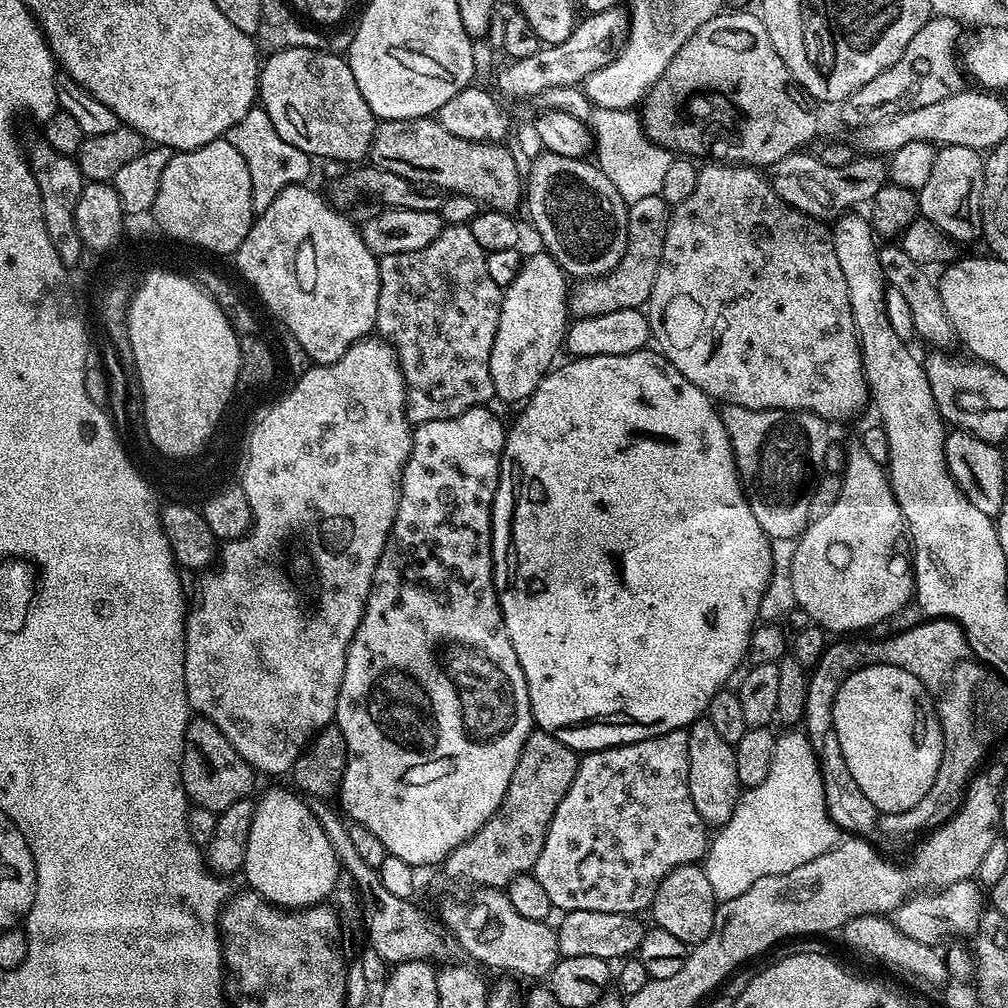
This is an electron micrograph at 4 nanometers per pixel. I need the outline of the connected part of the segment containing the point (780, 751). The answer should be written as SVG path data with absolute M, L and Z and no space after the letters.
M784 730L776 737L774 758L770 762L770 774L758 786L747 789L736 804L734 814L711 837L707 853L702 861L706 878L714 890L717 901L738 898L758 878L786 874L822 854L826 854L842 839L841 829L828 816L824 801L824 787L820 777L820 766L817 753L803 730Z

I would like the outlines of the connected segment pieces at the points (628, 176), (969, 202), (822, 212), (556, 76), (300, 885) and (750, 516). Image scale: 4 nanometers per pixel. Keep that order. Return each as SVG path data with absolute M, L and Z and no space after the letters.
M596 106L588 124L593 131L597 167L622 194L625 203L659 195L667 167L674 158L669 149L649 139L641 117L629 109Z
M945 144L939 149L934 158L934 166L930 170L926 182L918 190L918 212L921 217L936 224L938 230L944 232L953 242L960 240L977 240L982 236L980 227L980 195L984 185L984 160L977 149L970 146Z
M797 150L775 157L771 164L770 183L773 190L792 208L817 218L835 218L845 210L860 206L856 204L867 205L886 183L885 161L872 154L861 155L839 168L826 166L826 162L819 160L811 151Z
M623 7L610 8L601 12L588 12L577 23L575 30L564 42L543 45L537 52L526 58L509 59L496 72L495 91L501 97L524 98L547 93L557 88L571 88L583 85L584 79L596 68L608 63L614 52L614 45L623 41L627 31L627 13Z
M291 787L288 788L268 788L261 794L260 801L255 801L248 841L244 847L242 873L248 879L247 887L257 892L263 900L285 910L299 910L325 903L326 896L331 894L336 884L338 863L323 827L308 808L308 800Z
M641 350L624 354L598 354L597 356L577 356L569 359L569 364L553 367L540 379L540 385L531 396L523 401L520 417L507 429L504 437L504 453L500 459L500 481L496 487L496 497L492 503L492 581L496 584L496 597L502 610L502 618L506 630L510 634L510 642L514 646L514 654L518 654L518 666L522 666L522 674L526 678L528 697L532 707L532 719L535 727L541 732L549 732L558 742L570 746L577 754L597 752L603 748L617 748L619 744L629 744L645 740L651 736L661 736L672 732L675 728L687 729L688 725L701 719L708 711L710 698L725 687L724 684L732 676L732 671L740 664L740 659L748 656L748 643L752 637L752 629L758 623L762 594L768 585L772 573L772 546L770 538L758 526L758 518L744 497L740 486L740 476L736 473L736 455L732 452L732 443L726 434L726 426L722 422L717 405L711 396L706 395L694 382L687 380L677 368L659 351Z

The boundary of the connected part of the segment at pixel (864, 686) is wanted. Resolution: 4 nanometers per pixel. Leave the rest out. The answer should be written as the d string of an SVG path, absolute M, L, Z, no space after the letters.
M867 664L839 681L832 697L832 730L841 746L842 758L850 766L854 782L866 794L877 813L901 812L918 806L934 786L938 766L944 749L943 731L940 728L932 698L927 690L906 670L889 664Z

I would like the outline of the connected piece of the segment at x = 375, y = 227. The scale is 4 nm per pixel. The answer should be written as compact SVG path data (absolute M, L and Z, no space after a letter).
M385 207L377 216L359 225L360 237L371 252L392 252L400 240L404 252L381 255L380 289L375 331L396 349L396 357L404 375L404 402L412 422L431 420L443 404L484 406L495 397L490 378L490 350L498 330L502 290L486 271L486 253L470 234L467 224L445 225L439 212L423 212L406 208Z

